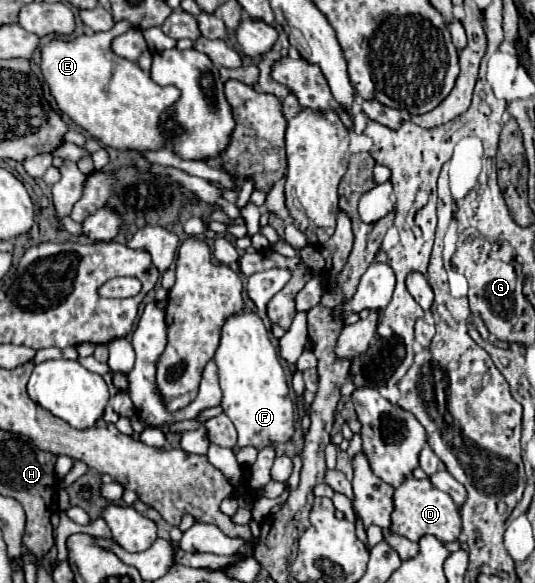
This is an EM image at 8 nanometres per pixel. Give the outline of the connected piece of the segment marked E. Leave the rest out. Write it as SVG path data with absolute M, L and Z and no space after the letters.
M127 21L115 23L111 31L79 35L69 41L51 39L41 49L41 73L57 107L83 127L91 137L113 149L161 149L165 135L159 125L161 113L179 99L177 87L157 85L137 63L117 57L111 41L129 29Z

